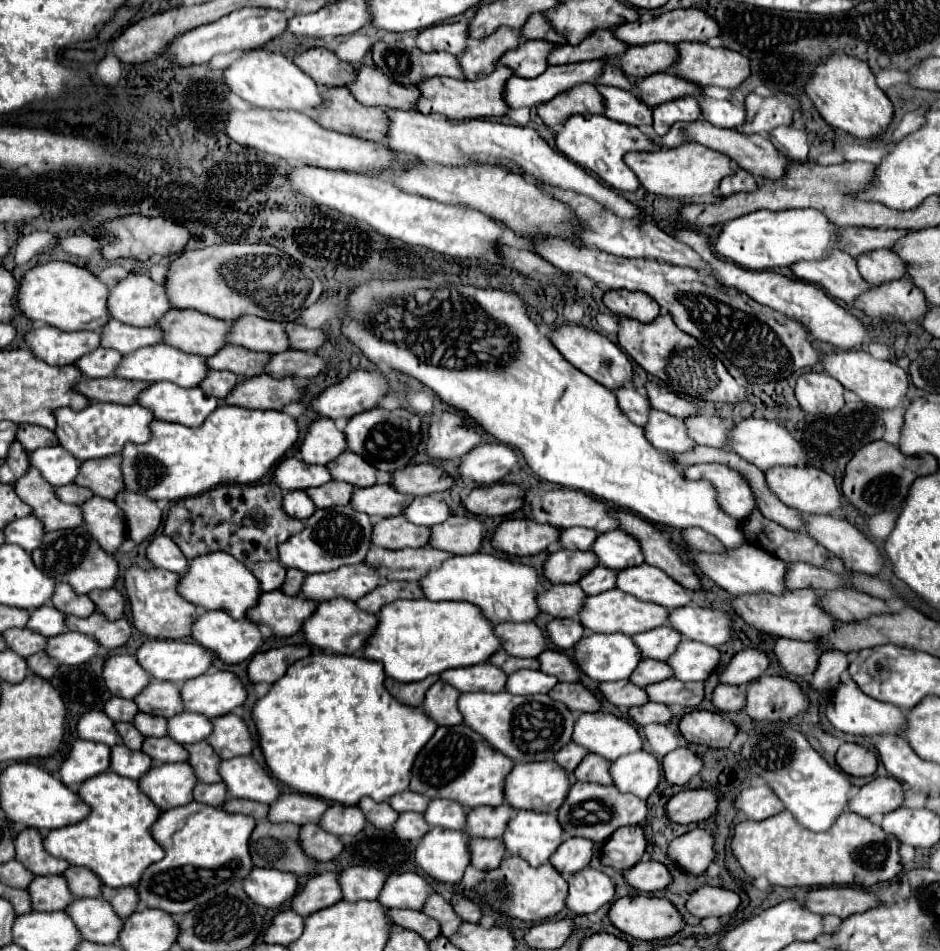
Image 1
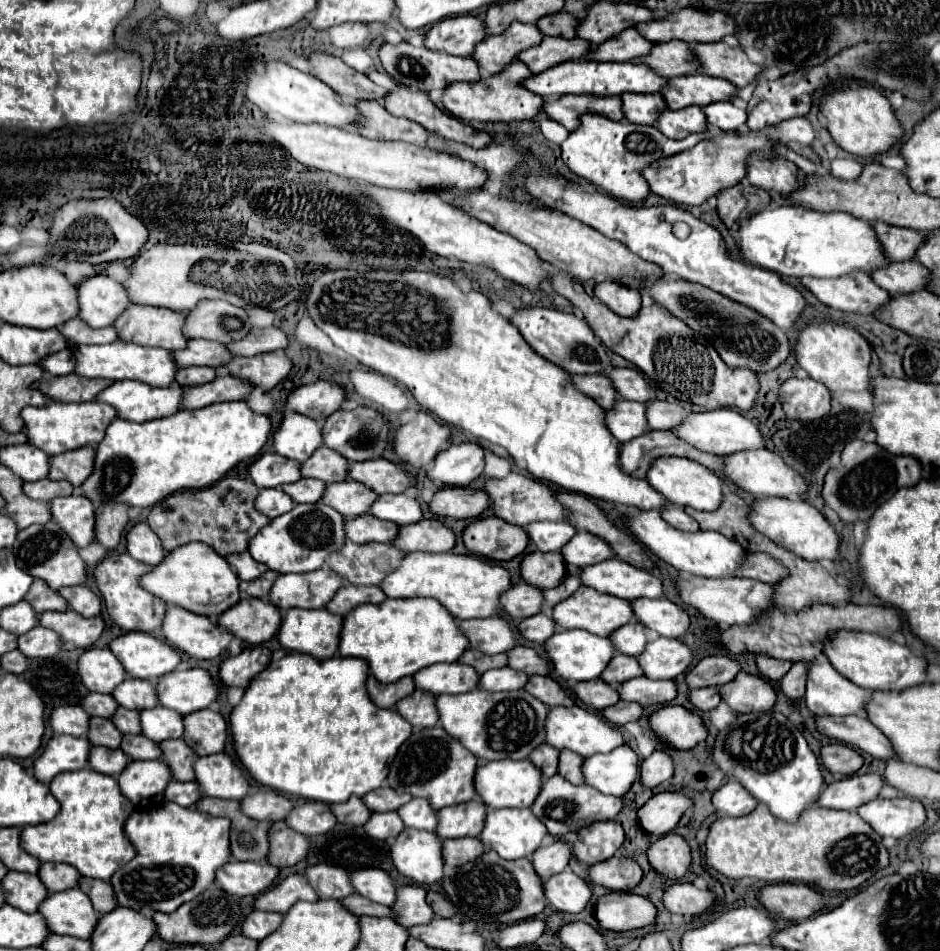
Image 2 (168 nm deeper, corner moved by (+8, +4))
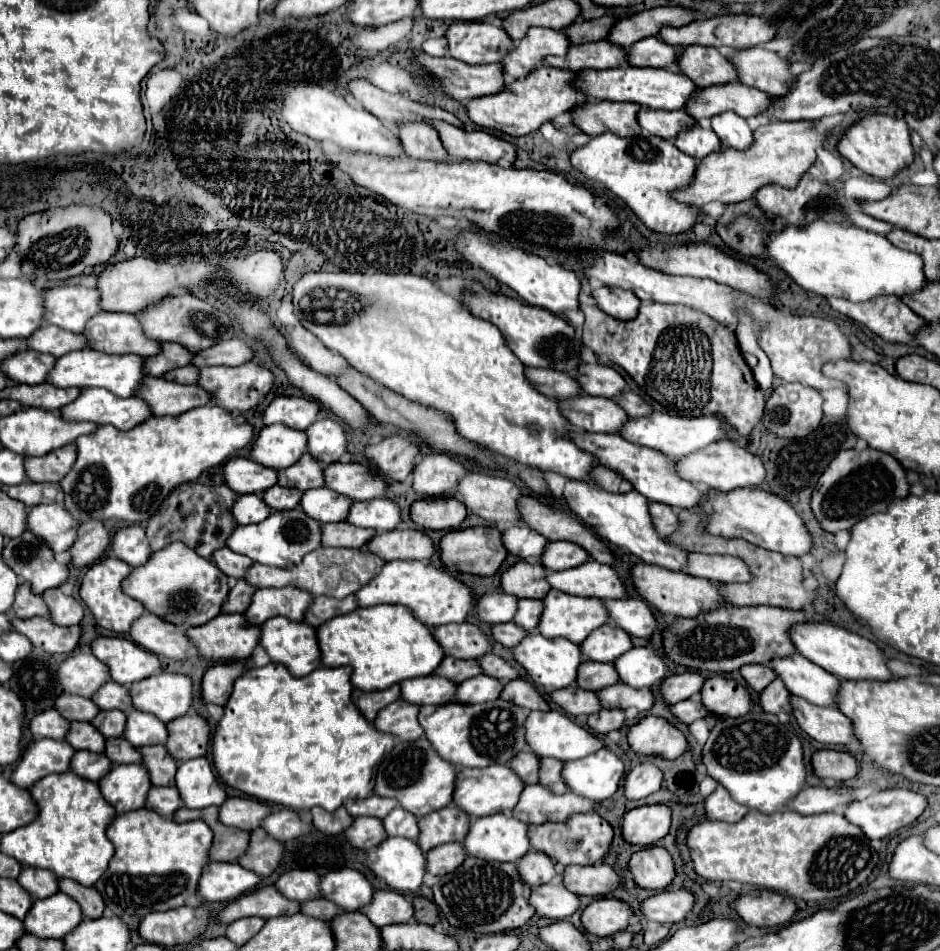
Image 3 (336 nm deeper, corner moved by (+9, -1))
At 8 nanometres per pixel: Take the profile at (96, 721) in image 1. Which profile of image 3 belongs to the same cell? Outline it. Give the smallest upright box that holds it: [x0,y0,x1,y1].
[30,708,70,740]

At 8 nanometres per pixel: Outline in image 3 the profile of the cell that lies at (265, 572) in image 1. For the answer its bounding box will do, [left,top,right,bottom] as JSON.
[212,548,252,580]

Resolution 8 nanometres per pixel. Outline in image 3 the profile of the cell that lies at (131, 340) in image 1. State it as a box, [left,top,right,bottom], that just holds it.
[26,324,90,358]

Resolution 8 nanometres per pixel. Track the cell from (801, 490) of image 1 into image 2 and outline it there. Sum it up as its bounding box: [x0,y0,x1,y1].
[725,449,807,499]

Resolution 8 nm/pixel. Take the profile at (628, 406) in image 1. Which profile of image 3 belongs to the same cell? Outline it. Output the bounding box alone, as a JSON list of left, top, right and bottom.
[526,368,584,400]

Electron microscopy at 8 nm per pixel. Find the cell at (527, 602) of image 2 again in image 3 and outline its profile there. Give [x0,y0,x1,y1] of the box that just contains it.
[476,590,518,624]

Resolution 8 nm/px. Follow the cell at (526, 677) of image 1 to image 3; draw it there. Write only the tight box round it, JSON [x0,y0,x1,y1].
[456,674,504,704]

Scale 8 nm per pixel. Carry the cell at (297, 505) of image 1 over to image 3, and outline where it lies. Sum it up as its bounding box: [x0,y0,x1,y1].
[234,494,272,524]

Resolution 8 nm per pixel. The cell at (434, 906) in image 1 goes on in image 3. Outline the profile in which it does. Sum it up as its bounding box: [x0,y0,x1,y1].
[360,890,414,928]

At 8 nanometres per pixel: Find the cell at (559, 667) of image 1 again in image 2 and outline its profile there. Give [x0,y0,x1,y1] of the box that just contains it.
[507,645,549,675]

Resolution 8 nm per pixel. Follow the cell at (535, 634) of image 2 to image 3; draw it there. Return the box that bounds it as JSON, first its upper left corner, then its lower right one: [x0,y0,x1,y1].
[492,622,530,648]

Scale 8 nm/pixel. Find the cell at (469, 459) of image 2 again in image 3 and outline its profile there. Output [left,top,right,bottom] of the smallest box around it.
[412,452,468,496]

